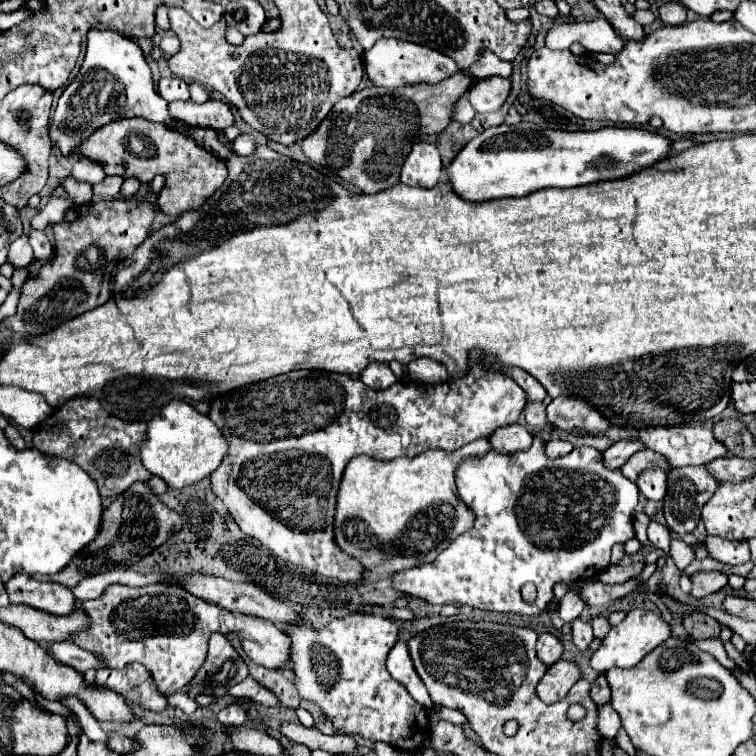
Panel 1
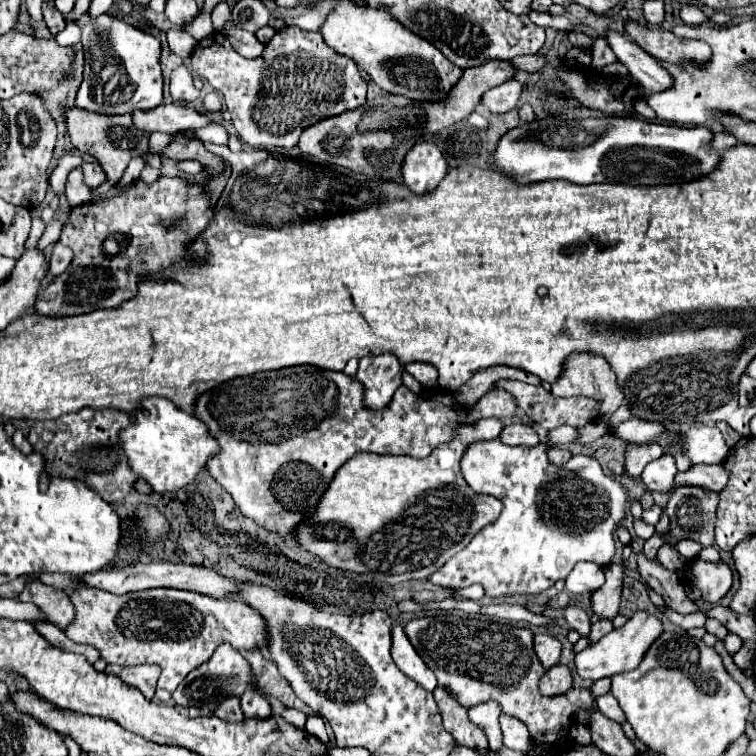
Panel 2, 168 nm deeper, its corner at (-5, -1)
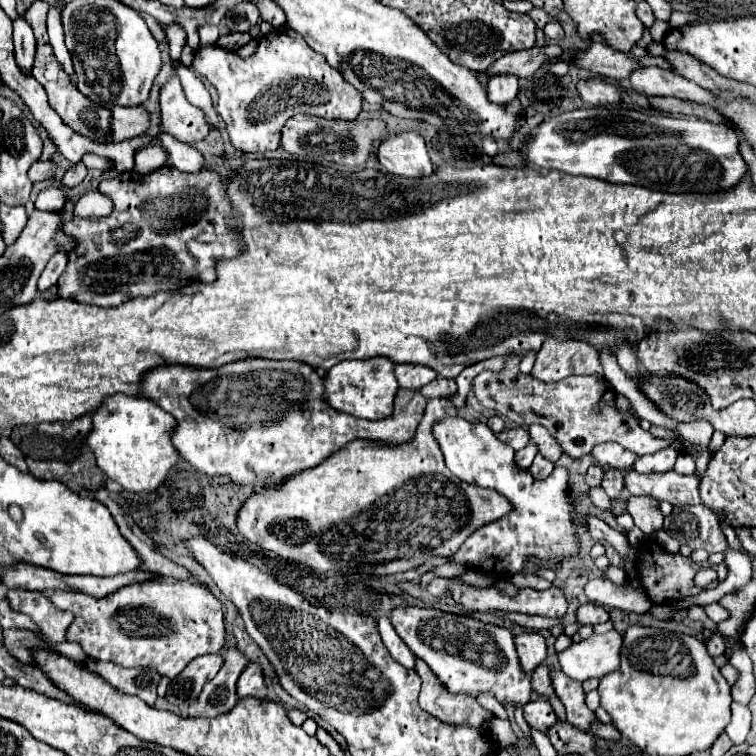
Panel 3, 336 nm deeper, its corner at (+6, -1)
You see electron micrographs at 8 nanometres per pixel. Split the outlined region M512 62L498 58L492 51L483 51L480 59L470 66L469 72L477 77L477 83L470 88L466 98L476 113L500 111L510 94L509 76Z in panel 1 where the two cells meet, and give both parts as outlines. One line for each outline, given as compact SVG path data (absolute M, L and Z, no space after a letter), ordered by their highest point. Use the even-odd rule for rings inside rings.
M483 51L480 59L470 66L469 72L473 73L477 79L489 78L490 76L500 76L509 78L512 74L512 62L498 58L492 51Z
M500 76L477 79L466 98L476 113L485 115L500 111L510 94L510 83L508 78Z

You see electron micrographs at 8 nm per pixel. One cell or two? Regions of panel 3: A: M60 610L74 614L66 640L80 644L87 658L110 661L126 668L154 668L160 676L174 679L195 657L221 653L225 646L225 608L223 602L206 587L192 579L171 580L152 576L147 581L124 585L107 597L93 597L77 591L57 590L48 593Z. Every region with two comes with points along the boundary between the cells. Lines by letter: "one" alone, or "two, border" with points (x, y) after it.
A: one

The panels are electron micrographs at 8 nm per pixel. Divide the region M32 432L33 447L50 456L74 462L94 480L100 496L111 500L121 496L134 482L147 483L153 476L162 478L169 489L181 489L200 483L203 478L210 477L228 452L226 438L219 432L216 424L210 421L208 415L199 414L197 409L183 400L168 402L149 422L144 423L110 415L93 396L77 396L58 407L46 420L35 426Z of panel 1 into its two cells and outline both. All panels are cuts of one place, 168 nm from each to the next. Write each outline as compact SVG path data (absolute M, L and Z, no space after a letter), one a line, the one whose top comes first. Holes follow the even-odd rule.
M77 396L34 427L31 445L50 456L74 462L94 480L102 498L113 500L134 482L147 483L153 477L139 459L139 445L145 441L146 429L147 423L110 415L93 396Z
M172 400L147 422L145 441L139 445L143 468L164 480L169 489L181 489L200 483L222 463L228 452L225 436L208 415L199 414L183 400Z

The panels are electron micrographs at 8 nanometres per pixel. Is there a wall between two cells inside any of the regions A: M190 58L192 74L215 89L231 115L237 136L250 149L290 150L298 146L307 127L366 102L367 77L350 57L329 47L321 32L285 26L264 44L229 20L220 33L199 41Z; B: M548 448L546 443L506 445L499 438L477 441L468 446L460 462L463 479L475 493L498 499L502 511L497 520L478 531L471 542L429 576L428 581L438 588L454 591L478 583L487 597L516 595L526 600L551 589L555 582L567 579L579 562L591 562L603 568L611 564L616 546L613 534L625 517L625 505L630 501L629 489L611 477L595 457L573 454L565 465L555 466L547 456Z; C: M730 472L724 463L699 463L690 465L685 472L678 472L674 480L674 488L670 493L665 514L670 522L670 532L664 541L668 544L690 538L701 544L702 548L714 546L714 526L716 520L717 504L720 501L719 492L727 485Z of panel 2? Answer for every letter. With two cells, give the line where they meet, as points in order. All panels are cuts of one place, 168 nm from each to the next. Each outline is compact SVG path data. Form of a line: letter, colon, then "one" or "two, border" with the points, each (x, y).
A: two, border (220, 31), (239, 53), (249, 58), (257, 56), (262, 51), (264, 44)
B: one
C: two, border (674, 488), (682, 484), (696, 485), (718, 493)

